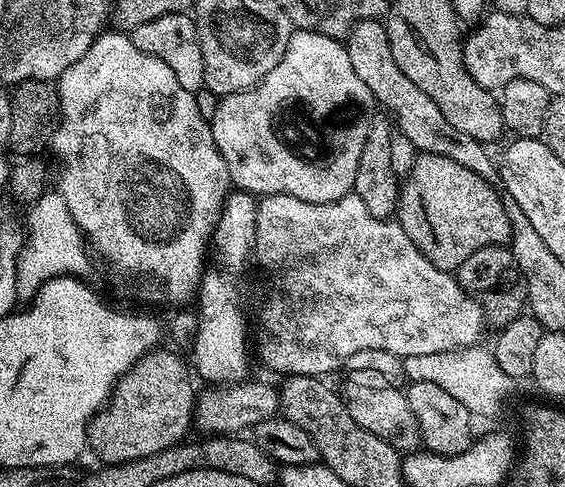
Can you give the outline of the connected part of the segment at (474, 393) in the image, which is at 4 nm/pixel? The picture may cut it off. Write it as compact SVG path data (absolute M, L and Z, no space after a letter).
M480 345L473 347L462 347L460 350L444 350L440 353L428 354L412 354L403 358L405 365L405 373L407 380L416 383L428 383L439 385L440 389L447 390L448 393L455 397L456 401L460 401L466 409L471 413L471 416L477 417L494 417L496 416L502 404L505 403L512 387L514 380L508 377L504 369L497 364L494 354L491 350L481 348Z

